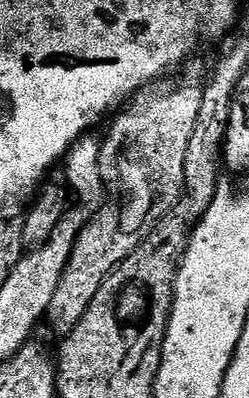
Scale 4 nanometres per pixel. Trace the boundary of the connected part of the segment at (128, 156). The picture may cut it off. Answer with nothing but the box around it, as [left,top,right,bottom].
[46,61,205,336]

